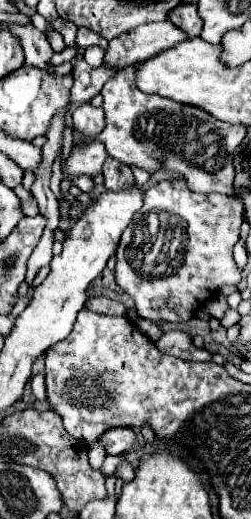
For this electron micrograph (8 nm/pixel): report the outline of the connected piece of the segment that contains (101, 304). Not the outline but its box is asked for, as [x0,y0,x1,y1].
[85,296,127,316]

